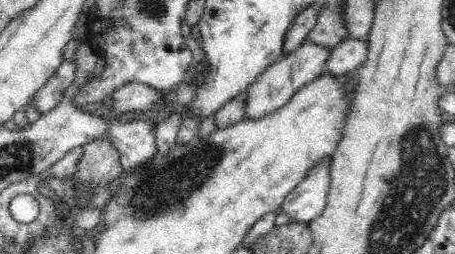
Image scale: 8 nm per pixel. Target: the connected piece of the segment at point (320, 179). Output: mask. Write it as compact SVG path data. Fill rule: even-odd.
M330 157L322 159L307 170L306 176L281 204L280 211L298 223L309 223L323 213L330 188Z

